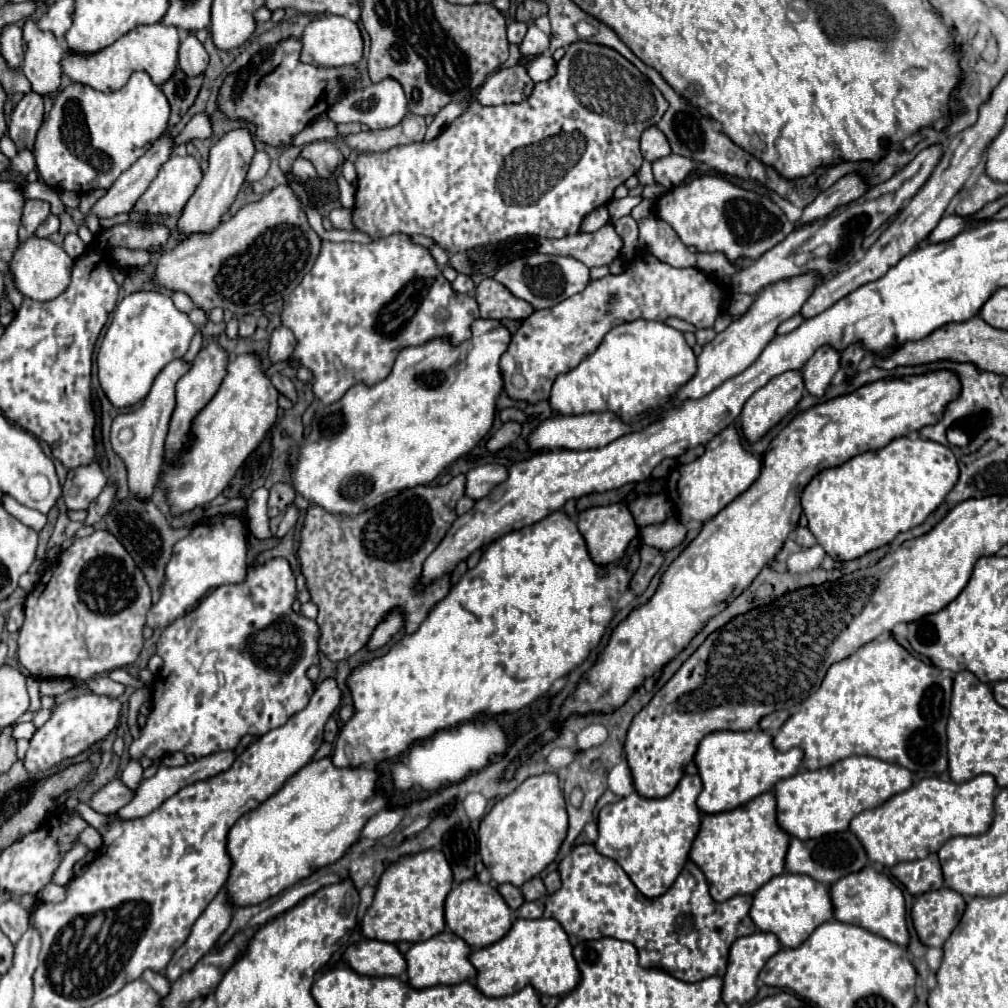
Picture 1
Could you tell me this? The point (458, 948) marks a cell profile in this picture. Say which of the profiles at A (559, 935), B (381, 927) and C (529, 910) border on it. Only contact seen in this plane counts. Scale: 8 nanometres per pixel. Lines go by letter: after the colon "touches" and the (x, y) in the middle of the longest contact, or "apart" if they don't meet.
A: touches (472, 965)
B: touches (428, 938)
C: apart

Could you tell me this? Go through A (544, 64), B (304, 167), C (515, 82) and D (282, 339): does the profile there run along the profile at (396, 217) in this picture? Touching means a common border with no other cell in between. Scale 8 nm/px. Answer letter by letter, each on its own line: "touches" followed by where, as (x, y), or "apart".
A: touches (551, 76)
B: apart
C: touches (506, 103)
D: apart

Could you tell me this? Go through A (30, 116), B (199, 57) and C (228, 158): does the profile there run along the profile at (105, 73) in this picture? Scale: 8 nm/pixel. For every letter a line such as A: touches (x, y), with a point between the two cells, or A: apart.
A: apart
B: touches (178, 50)
C: apart

